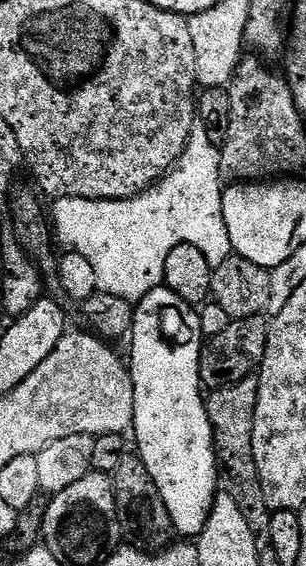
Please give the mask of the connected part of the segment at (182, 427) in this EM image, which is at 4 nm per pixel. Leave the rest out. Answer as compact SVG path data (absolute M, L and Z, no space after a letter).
M165 284L157 286L136 304L134 328L128 342L131 342L128 369L134 385L132 435L134 434L135 440L138 441L136 453L148 468L156 488L160 488L164 508L168 508L168 516L172 516L175 531L181 537L182 534L186 537L183 539L197 539L206 526L215 497L220 490L220 467L214 451L214 429L208 420L200 376L204 345L201 316L191 303L176 296L176 292L169 290Z

